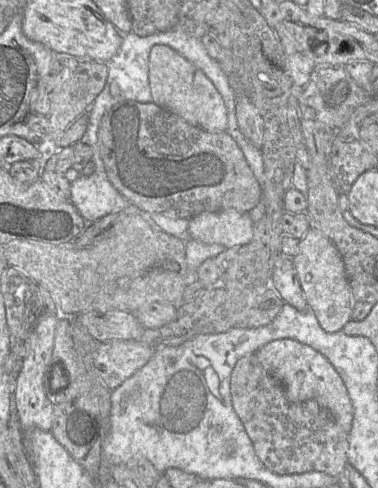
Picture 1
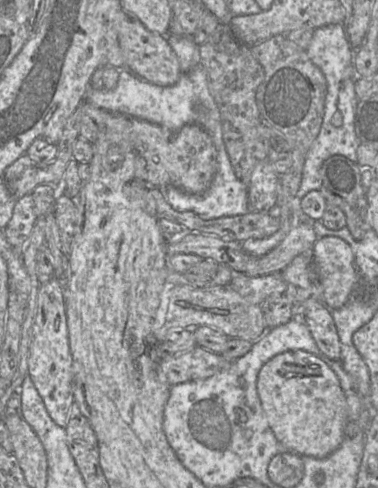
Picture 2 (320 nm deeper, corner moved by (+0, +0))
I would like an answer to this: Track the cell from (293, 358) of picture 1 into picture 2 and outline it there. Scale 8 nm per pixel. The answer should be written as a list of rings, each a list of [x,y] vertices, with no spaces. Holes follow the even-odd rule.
[[[302,350],[276,355],[262,366],[257,393],[272,432],[287,451],[324,459],[344,441],[348,414],[345,394],[336,374],[317,356]]]

